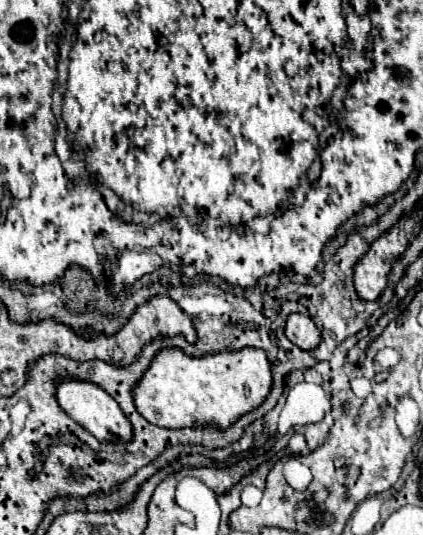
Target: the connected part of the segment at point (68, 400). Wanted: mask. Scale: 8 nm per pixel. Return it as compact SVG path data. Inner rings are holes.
M59 380L57 382L57 400L59 406L77 422L81 424L87 432L91 432L97 440L101 442L129 442L133 438L133 426L129 418L123 414L119 404L99 386L91 382L81 382L81 380Z

